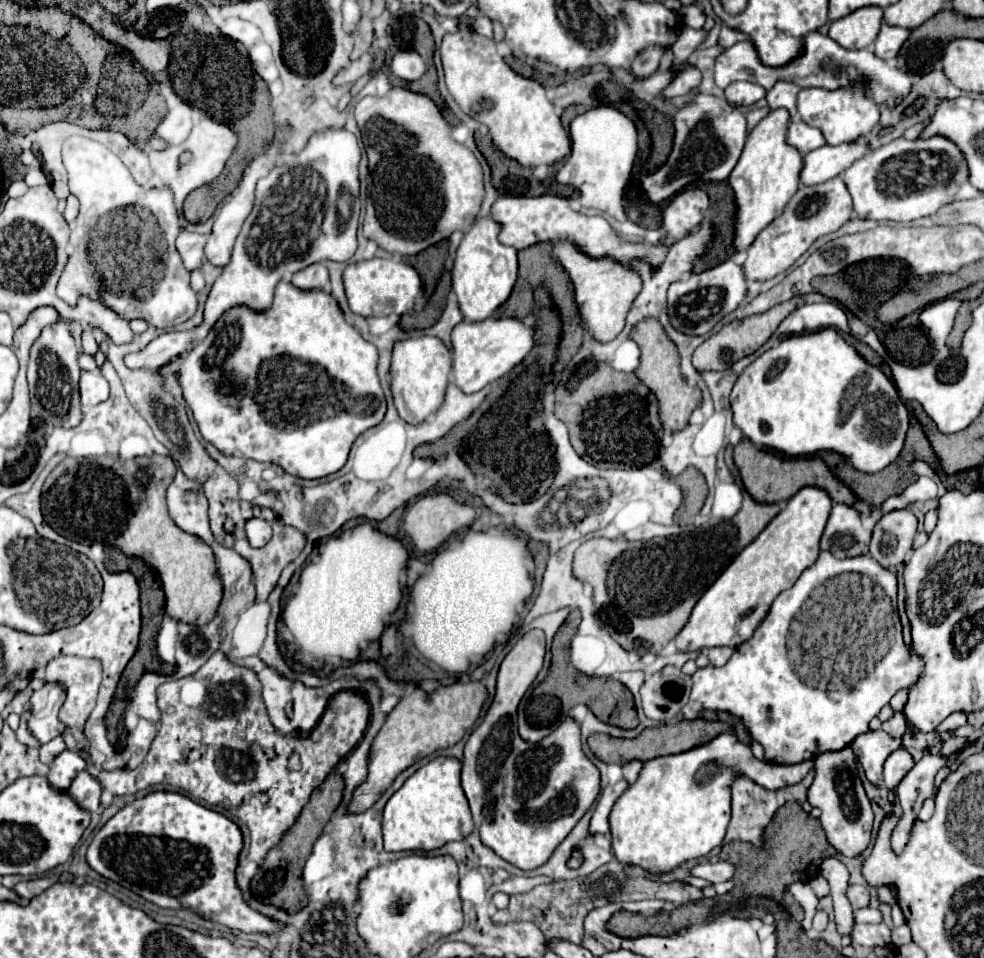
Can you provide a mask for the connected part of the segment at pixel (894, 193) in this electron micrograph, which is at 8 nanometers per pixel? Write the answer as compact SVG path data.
M936 134L920 140L896 138L856 160L842 176L860 218L912 222L936 214L954 200L954 194L968 182L968 164L952 140Z

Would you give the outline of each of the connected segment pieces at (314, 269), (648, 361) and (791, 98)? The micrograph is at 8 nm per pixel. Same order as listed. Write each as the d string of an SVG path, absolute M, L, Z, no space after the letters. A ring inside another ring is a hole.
M322 262L310 264L308 268L304 268L292 276L292 284L300 290L328 288L328 268Z
M646 318L632 328L632 340L642 348L642 362L636 370L638 378L656 394L660 402L660 418L666 430L682 430L688 424L692 410L702 402L702 390L688 386L680 372L680 354L676 344L668 338L664 326L656 318Z
M778 82L772 90L768 90L766 94L766 100L768 100L768 106L772 110L776 108L788 108L790 114L794 116L796 112L796 96L798 96L800 88L792 82Z

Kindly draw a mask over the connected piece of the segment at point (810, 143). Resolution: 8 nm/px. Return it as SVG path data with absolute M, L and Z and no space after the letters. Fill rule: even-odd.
M794 120L788 128L788 144L798 148L802 154L808 154L808 152L824 146L826 140L824 140L824 134L820 132L820 128L808 126L802 120Z

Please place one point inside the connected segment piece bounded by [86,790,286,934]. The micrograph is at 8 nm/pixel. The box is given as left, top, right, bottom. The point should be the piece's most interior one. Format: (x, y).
(171, 850)

